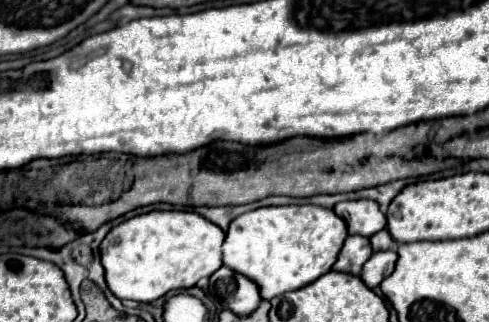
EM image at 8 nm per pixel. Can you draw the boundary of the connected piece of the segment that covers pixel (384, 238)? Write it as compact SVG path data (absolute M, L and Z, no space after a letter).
M380 230L380 232L376 232L376 234L370 238L370 242L372 242L374 252L378 252L378 250L388 250L394 240L392 240L392 236L390 236L386 230Z

